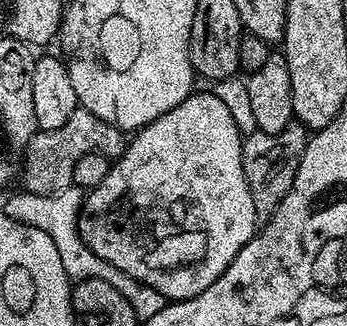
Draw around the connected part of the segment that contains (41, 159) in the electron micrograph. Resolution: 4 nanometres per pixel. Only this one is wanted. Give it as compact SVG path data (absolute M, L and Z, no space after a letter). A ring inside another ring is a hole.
M77 106L66 125L50 130L37 130L28 142L22 160L20 179L25 190L46 196L72 186L74 166L86 153L97 152L109 159L117 159L124 152L126 137L115 123L102 121L82 106Z

